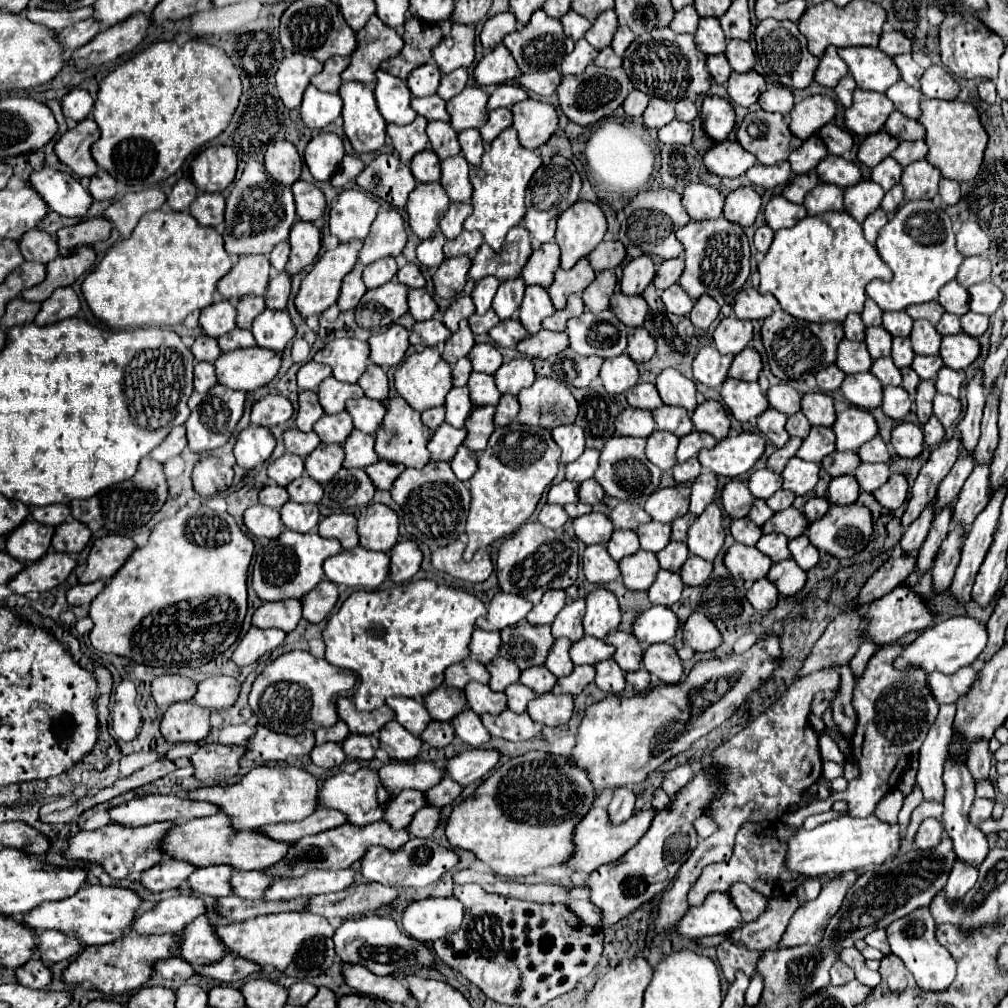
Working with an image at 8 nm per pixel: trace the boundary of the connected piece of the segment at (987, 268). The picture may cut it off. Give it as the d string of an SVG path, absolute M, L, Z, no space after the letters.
M966 257L962 267L958 269L956 281L968 289L976 283L986 281L990 277L990 271L992 271L992 265L986 257Z

